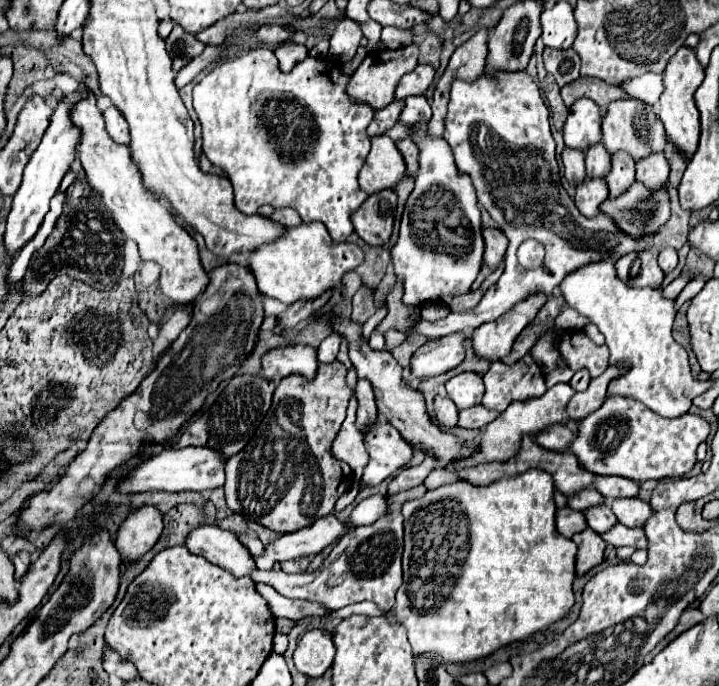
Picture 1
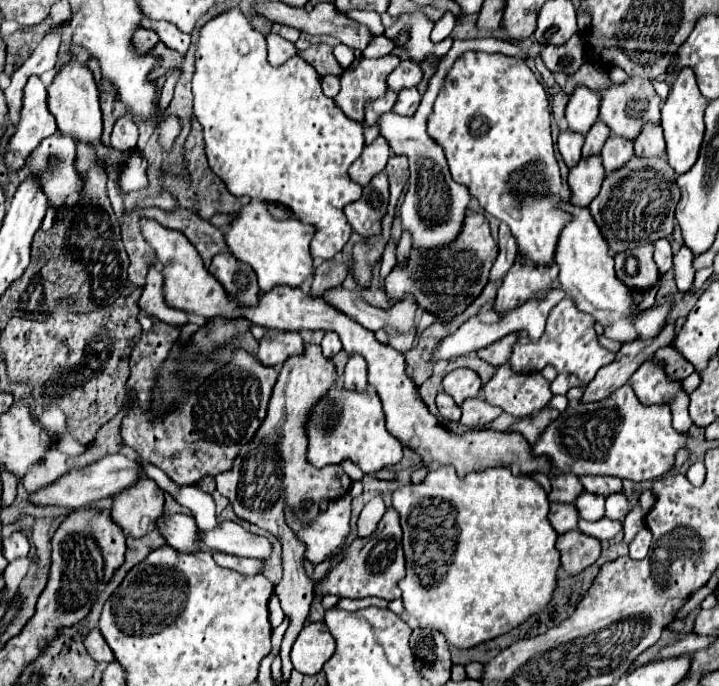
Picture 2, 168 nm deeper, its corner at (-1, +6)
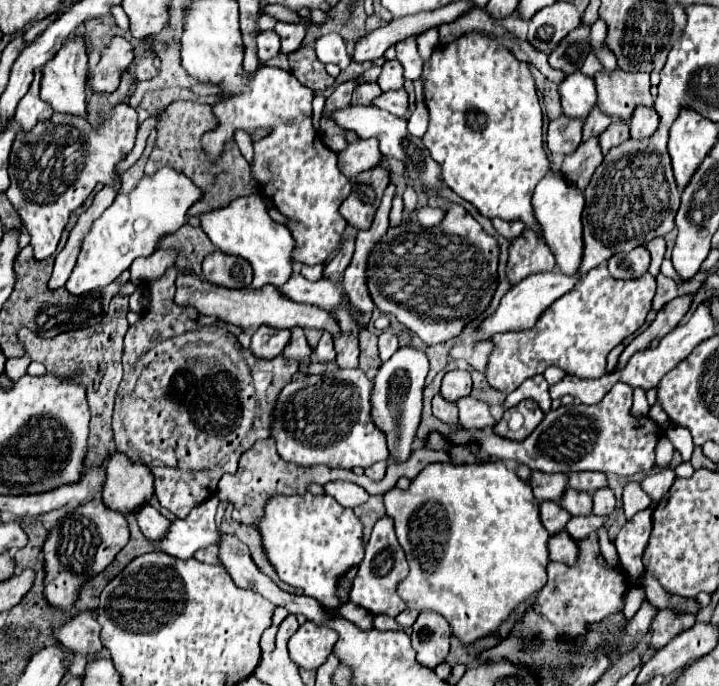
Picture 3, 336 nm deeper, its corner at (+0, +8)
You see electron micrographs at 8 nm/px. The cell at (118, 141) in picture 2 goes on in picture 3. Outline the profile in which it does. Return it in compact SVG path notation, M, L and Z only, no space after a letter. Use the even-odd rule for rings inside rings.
M120 103L116 107L114 115L106 115L104 125L100 129L94 129L94 127L80 129L80 117L54 113L50 121L38 123L28 133L24 133L24 131L18 133L18 137L16 137L14 145L12 145L12 153L10 153L10 167L8 167L10 187L8 187L6 195L12 201L12 205L18 209L22 225L32 235L30 243L34 245L34 257L36 259L46 259L48 255L54 253L54 249L56 249L56 245L60 241L62 229L68 223L70 213L74 209L78 209L88 199L88 195L94 191L94 187L98 183L114 185L118 181L116 167L132 151L134 139L136 139L136 131L138 131L136 109L132 109L128 103Z

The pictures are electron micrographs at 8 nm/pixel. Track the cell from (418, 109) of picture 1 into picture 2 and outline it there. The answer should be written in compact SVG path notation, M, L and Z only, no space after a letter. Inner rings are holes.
M401 89L397 93L397 103L393 105L393 113L397 115L415 115L417 107L419 107L419 93L417 89Z

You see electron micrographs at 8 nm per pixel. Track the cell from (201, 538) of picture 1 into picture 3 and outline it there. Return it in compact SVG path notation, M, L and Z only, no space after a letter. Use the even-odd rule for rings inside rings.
M144 505L138 513L136 513L138 525L142 529L142 533L150 539L150 541L158 541L162 539L162 535L166 535L166 531L170 529L170 519L166 519L160 511L156 511L150 505Z

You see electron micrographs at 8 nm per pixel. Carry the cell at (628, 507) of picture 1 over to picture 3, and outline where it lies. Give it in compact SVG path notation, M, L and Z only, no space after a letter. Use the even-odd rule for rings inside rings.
M604 487L600 491L594 491L594 515L610 515L616 507L616 497L612 493L612 489Z

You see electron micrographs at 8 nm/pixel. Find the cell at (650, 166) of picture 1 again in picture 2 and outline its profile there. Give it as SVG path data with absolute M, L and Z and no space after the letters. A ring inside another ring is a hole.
M647 123L635 139L635 155L637 157L655 157L665 155L665 139L661 125Z

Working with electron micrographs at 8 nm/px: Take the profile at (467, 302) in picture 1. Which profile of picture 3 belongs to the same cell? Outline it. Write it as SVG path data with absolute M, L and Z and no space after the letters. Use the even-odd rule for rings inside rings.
M492 219L492 223L494 223L494 229L500 233L500 235L504 235L508 241L512 241L512 239L516 239L524 229L526 229L526 225L522 223L522 221L502 221L502 219Z

